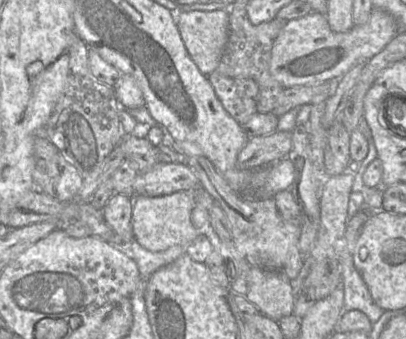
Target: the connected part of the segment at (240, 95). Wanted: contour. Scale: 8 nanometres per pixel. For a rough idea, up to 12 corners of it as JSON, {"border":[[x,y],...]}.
{"border":[[208,79],[225,110],[244,124],[257,110],[255,80]]}

